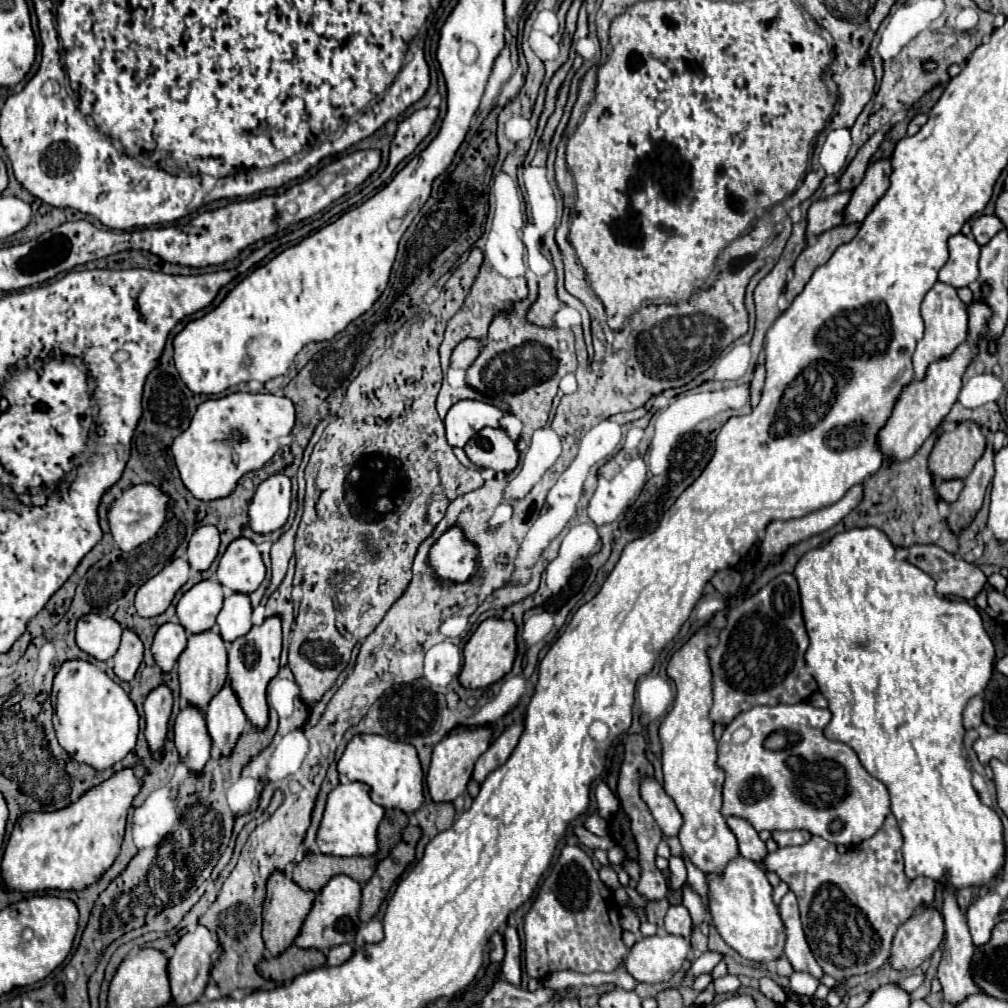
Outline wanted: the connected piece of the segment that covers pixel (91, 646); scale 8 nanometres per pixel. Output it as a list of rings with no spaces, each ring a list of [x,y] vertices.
[[[98,611],[82,615],[76,623],[78,647],[100,661],[108,661],[114,657],[120,645],[120,633],[120,623]]]

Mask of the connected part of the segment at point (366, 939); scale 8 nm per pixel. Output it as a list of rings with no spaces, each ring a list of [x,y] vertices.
[[[372,919],[356,933],[356,947],[362,947],[366,943],[378,943],[382,937],[384,937],[382,923],[378,919]]]

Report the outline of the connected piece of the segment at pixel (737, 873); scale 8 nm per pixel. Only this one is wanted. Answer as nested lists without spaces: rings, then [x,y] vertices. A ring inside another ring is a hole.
[[[742,855],[730,859],[720,875],[706,875],[708,879],[708,911],[720,937],[736,949],[744,959],[766,963],[784,953],[784,925],[778,909],[772,903],[772,887],[766,873]]]

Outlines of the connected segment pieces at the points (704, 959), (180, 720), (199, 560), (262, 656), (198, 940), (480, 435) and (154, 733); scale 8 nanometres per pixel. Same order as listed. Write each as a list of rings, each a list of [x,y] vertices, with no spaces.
[[[706,951],[702,957],[698,957],[698,959],[694,961],[694,965],[690,967],[688,975],[698,977],[698,975],[702,975],[702,973],[710,973],[710,971],[716,967],[716,963],[720,963],[720,961],[722,961],[722,955],[720,955],[720,953],[716,953],[716,951]]]
[[[186,705],[178,713],[174,723],[174,743],[186,765],[194,773],[200,773],[210,759],[212,745],[212,739],[208,739],[208,727],[204,727],[204,711],[200,711],[200,707]]]
[[[212,525],[198,527],[192,533],[192,539],[188,543],[186,559],[196,571],[204,571],[210,567],[210,563],[216,559],[220,547],[220,533]]]
[[[270,615],[262,625],[254,625],[246,635],[234,639],[228,645],[228,675],[232,679],[232,689],[240,699],[240,705],[248,721],[256,727],[266,727],[268,723],[268,705],[266,705],[266,685],[278,673],[282,647],[282,623],[278,615]]]
[[[196,925],[192,931],[180,937],[180,941],[174,945],[174,955],[168,959],[168,981],[172,991],[170,1005],[184,1007],[198,1001],[198,997],[202,997],[204,987],[210,979],[210,955],[214,949],[216,949],[216,941],[212,933],[202,925]]]
[[[484,427],[466,445],[468,459],[478,467],[492,467],[496,471],[512,471],[518,463],[516,443],[504,433],[504,429]]]
[[[162,683],[154,687],[144,701],[144,715],[146,715],[144,735],[150,749],[156,753],[156,757],[160,757],[164,745],[170,713],[172,713],[172,691],[168,685]]]

